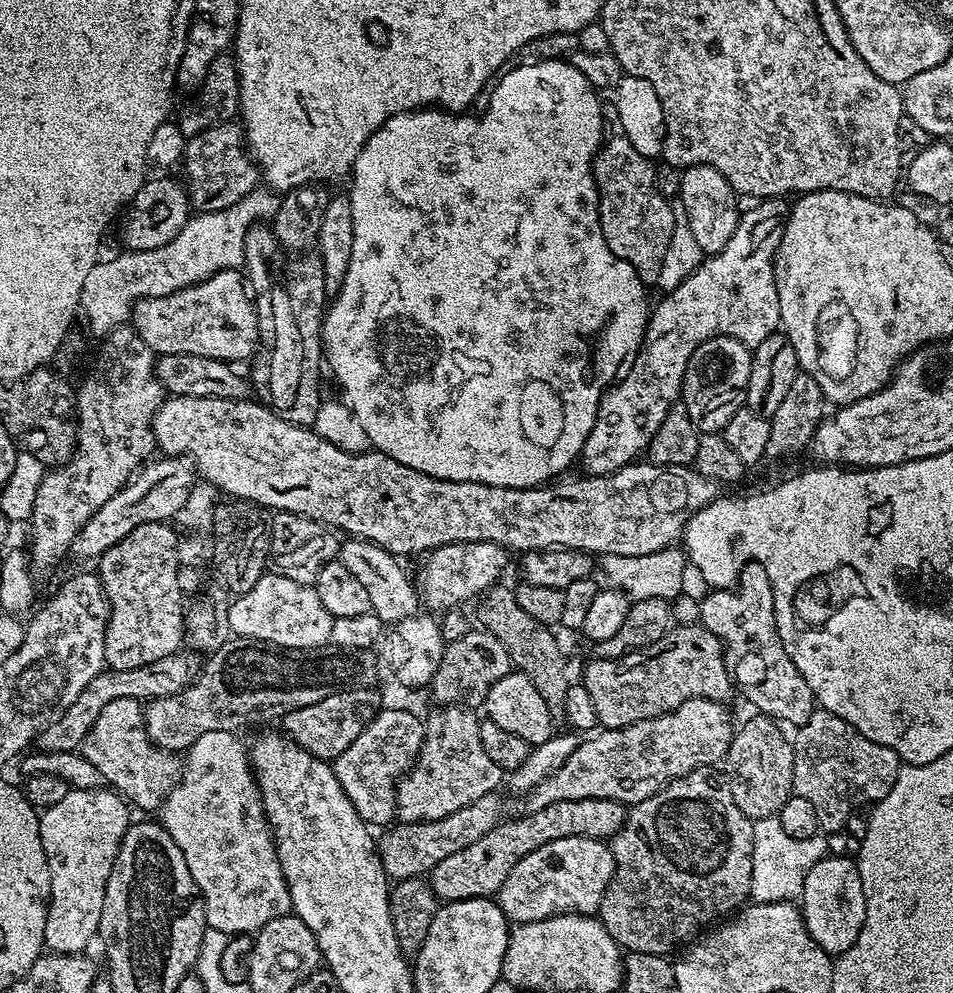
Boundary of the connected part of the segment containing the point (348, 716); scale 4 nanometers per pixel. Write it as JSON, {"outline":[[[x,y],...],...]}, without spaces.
{"outline":[[[350,688],[322,702],[314,702],[314,706],[290,710],[290,714],[282,718],[283,731],[311,756],[332,762],[354,742],[359,732],[377,713],[378,704],[374,693],[372,688]]]}

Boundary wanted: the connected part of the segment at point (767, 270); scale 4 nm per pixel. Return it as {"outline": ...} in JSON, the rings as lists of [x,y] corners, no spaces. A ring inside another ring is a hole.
{"outline":[[[764,198],[753,203],[756,205],[741,215],[730,242],[726,242],[722,251],[704,258],[680,286],[660,296],[660,305],[651,309],[639,352],[631,357],[630,367],[623,373],[619,383],[609,388],[600,399],[596,421],[578,457],[579,463],[584,463],[583,471],[587,475],[608,476],[633,463],[639,457],[636,455],[639,452],[641,455],[647,449],[658,426],[662,426],[666,414],[674,407],[674,402],[681,399],[680,385],[687,360],[700,343],[715,336],[733,336],[748,349],[753,349],[758,346],[758,342],[763,342],[769,334],[781,327],[774,257],[784,233],[782,221],[790,211],[789,205],[784,203],[780,198]]]}

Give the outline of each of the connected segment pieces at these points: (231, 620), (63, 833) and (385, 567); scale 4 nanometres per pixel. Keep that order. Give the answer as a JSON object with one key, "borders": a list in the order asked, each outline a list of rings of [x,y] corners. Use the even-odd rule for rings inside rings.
{"borders":[[[[269,571],[251,590],[239,593],[232,605],[227,605],[228,631],[233,637],[245,636],[262,642],[276,644],[279,648],[322,648],[332,639],[333,617],[322,606],[315,587],[299,584],[290,578],[280,576],[276,571]]],[[[103,787],[71,789],[66,798],[39,813],[42,850],[52,872],[44,931],[44,946],[49,953],[67,956],[83,953],[99,933],[106,884],[130,823],[128,812],[124,797]]],[[[348,538],[340,545],[338,559],[342,566],[346,566],[346,570],[350,570],[350,574],[358,578],[358,582],[362,582],[362,586],[366,586],[372,611],[385,625],[391,626],[408,616],[417,615],[421,602],[413,577],[404,573],[404,568],[400,565],[403,563],[385,548],[370,540]]]]}

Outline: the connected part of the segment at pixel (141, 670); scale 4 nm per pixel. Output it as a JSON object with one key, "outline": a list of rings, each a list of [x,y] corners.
{"outline":[[[181,650],[166,658],[158,658],[158,662],[150,662],[150,666],[138,666],[138,670],[114,670],[105,667],[104,671],[92,679],[90,686],[86,686],[86,690],[78,694],[78,702],[74,702],[74,706],[67,708],[54,722],[44,727],[38,737],[39,751],[77,751],[86,734],[90,734],[90,728],[97,721],[98,714],[102,714],[102,710],[110,702],[114,702],[114,698],[134,698],[147,702],[154,698],[178,694],[196,679],[201,668],[201,657],[191,650]]]}

